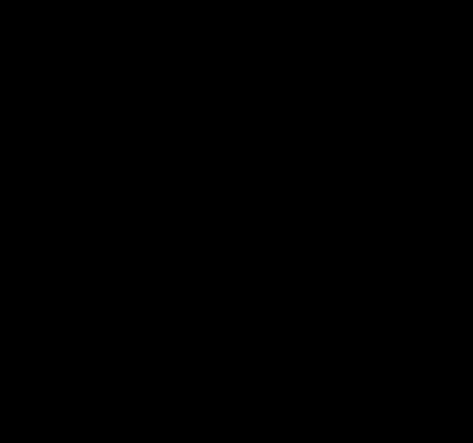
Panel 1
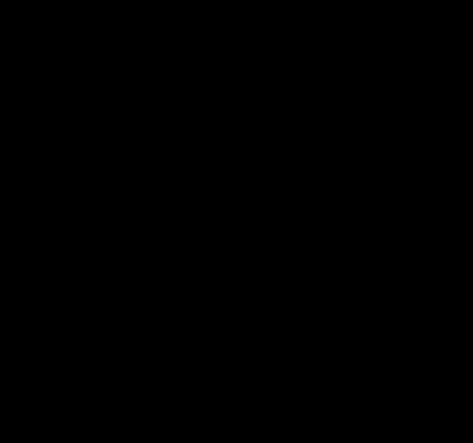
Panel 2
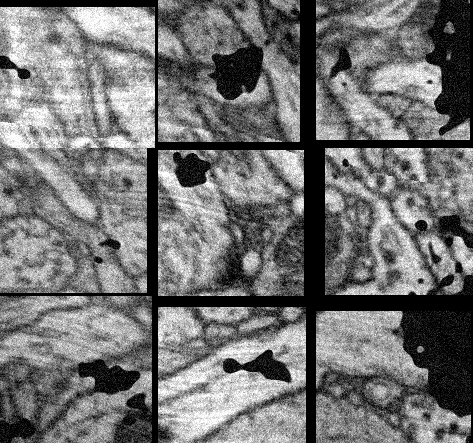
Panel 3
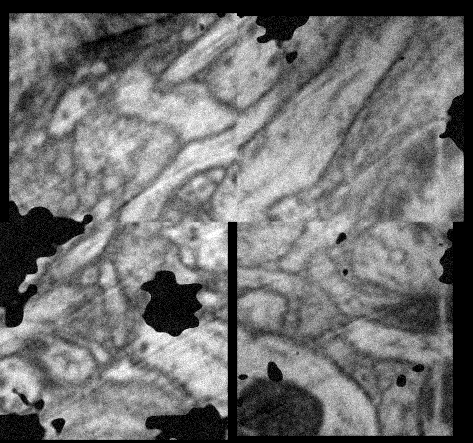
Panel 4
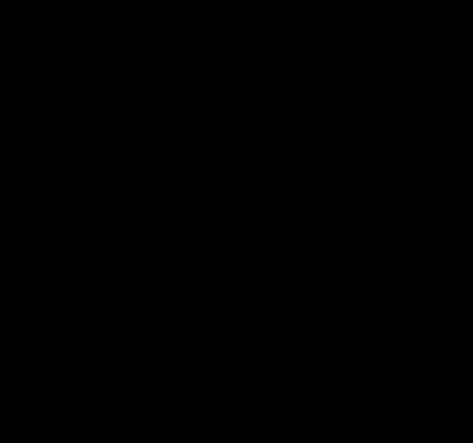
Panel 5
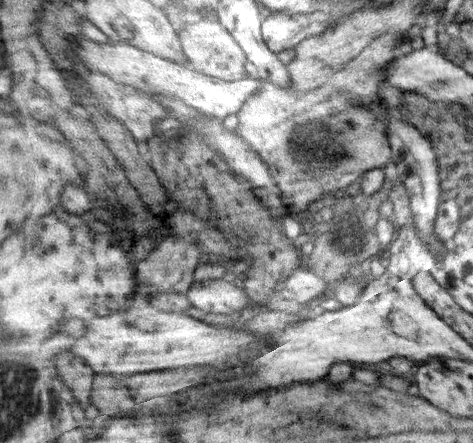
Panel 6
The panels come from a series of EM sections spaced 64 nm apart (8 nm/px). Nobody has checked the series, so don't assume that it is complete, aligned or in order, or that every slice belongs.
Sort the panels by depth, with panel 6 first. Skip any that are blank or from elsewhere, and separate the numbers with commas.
6, 3, 4

